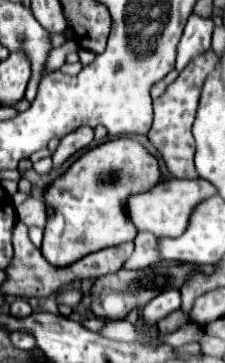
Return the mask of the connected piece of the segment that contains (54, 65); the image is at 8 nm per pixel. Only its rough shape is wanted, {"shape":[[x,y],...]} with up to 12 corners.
{"shape":[[67,41],[63,47],[53,49],[47,55],[43,75],[61,69],[65,55],[77,49],[75,41]]}

